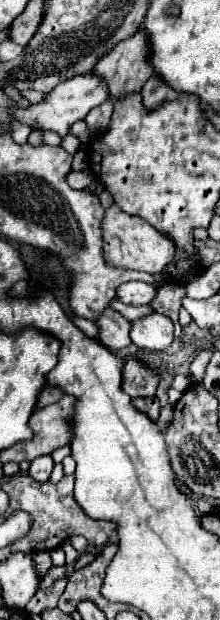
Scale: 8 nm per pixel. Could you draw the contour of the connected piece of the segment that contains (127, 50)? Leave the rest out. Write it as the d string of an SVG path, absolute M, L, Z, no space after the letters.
M136 32L134 36L122 40L118 48L112 48L112 52L94 66L92 74L100 76L108 86L108 100L120 102L142 90L154 70L148 64L148 54L148 36L144 32Z

